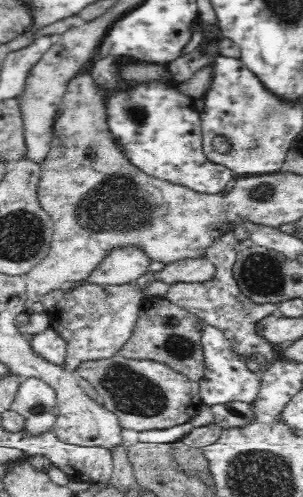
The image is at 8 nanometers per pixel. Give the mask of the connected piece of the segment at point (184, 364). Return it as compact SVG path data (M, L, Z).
M165 297L145 298L134 334L119 349L119 354L126 359L156 360L174 368L189 380L199 383L205 372L205 355L201 344L203 325L204 321L197 315L178 307Z

